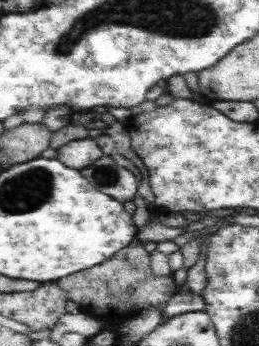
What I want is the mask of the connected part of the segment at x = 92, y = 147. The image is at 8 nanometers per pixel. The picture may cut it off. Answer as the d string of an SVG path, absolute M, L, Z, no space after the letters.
M91 137L73 140L58 149L58 158L61 162L75 170L87 168L103 156L104 151Z

